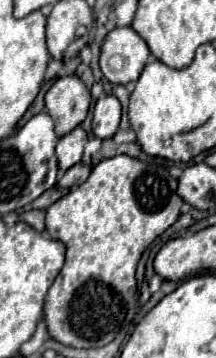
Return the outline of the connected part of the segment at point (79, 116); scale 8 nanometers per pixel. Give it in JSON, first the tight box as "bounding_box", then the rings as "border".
{"bounding_box":[46,76,90,138],"border":[[[64,76],[46,92],[46,110],[54,120],[56,136],[62,138],[80,126],[88,114],[90,90],[78,76]]]}

